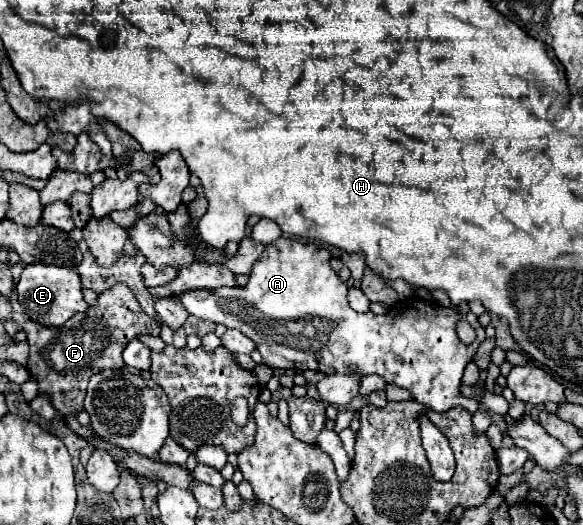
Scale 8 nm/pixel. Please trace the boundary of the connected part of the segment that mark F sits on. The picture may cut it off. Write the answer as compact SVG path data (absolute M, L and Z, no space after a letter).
M116 284L98 296L98 302L78 316L72 316L60 328L48 328L36 322L24 322L24 332L28 334L30 358L26 368L40 382L40 394L52 394L52 404L62 416L82 410L86 384L92 374L100 370L118 370L124 366L122 350L126 344L140 334L152 330L152 320L144 314L136 302L132 290L126 284Z

